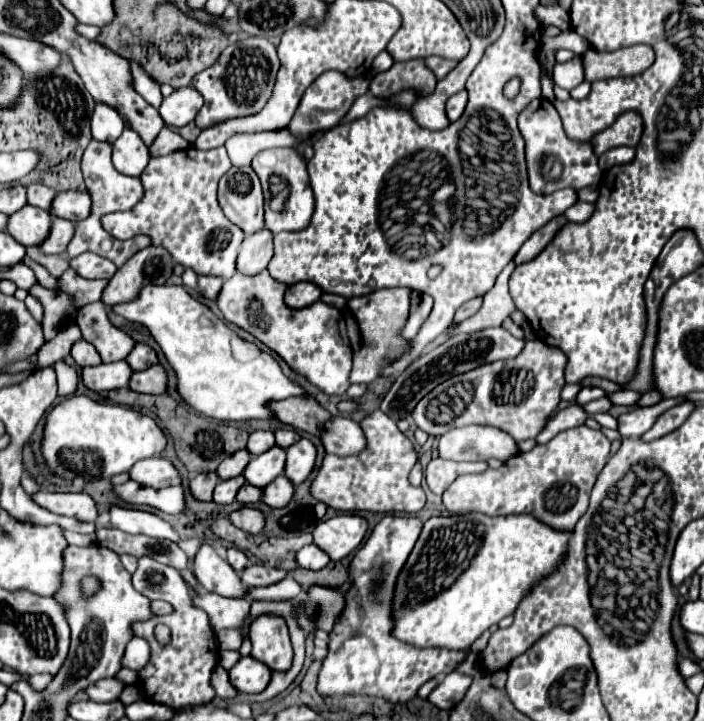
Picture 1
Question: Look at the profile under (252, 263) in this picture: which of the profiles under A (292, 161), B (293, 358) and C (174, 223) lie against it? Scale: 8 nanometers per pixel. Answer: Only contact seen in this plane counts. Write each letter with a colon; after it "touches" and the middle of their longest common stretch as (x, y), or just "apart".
A: touches (269, 229)
B: touches (249, 274)
C: touches (238, 253)

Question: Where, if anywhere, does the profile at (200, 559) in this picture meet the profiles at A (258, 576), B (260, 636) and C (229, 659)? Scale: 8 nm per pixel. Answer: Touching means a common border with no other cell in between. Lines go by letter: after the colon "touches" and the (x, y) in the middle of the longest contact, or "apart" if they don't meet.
A: touches (241, 582)
B: apart
C: apart

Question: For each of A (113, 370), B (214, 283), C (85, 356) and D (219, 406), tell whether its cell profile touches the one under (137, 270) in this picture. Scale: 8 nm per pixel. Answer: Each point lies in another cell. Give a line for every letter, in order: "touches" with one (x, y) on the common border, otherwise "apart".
A: apart
B: apart
C: apart
D: touches (138, 293)

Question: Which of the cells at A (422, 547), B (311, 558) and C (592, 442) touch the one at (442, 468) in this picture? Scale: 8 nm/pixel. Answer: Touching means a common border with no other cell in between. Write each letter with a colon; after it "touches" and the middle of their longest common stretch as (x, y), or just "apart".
A: apart
B: apart
C: touches (463, 474)

